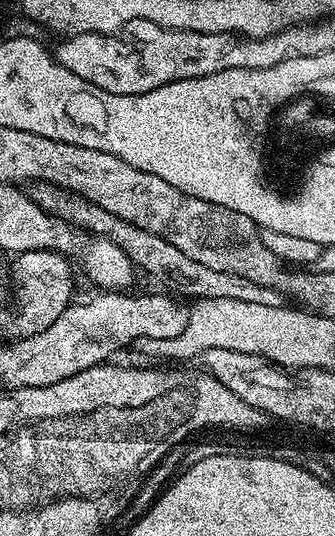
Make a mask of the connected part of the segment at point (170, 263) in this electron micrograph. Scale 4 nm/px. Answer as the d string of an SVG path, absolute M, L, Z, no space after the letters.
M34 180L28 185L27 191L40 208L65 219L79 230L87 228L88 233L103 236L115 242L131 258L134 269L141 271L142 268L151 279L158 280L165 287L162 289L168 290L174 297L186 296L189 302L231 298L231 302L256 302L259 306L286 306L287 304L284 292L267 286L259 286L259 282L239 278L239 274L226 274L223 270L211 270L211 266L203 266L203 262L195 262L195 258L183 254L183 250L159 238L159 234L151 234L131 222L123 222L123 218L115 218L115 214L111 214L109 210L103 210L103 206L95 206L95 202L84 200L82 196L76 196L74 192L68 192L65 188L56 188L54 184L44 184L41 180Z

